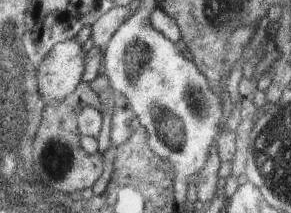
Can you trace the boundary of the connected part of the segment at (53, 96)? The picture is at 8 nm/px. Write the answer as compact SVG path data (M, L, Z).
M76 38L65 40L51 49L50 54L40 63L39 85L40 93L47 96L50 102L60 102L71 96L82 82L85 54L83 45Z

